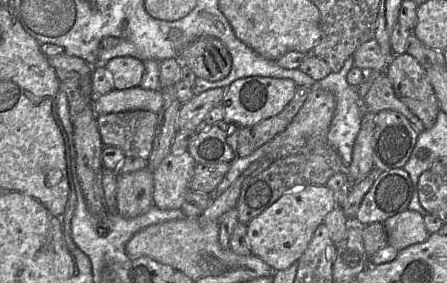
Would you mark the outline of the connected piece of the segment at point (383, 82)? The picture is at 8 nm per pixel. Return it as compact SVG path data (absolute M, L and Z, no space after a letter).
M386 70L384 73L375 73L374 81L363 99L363 109L376 114L383 110L400 112L418 133L425 130L419 117L396 96Z

